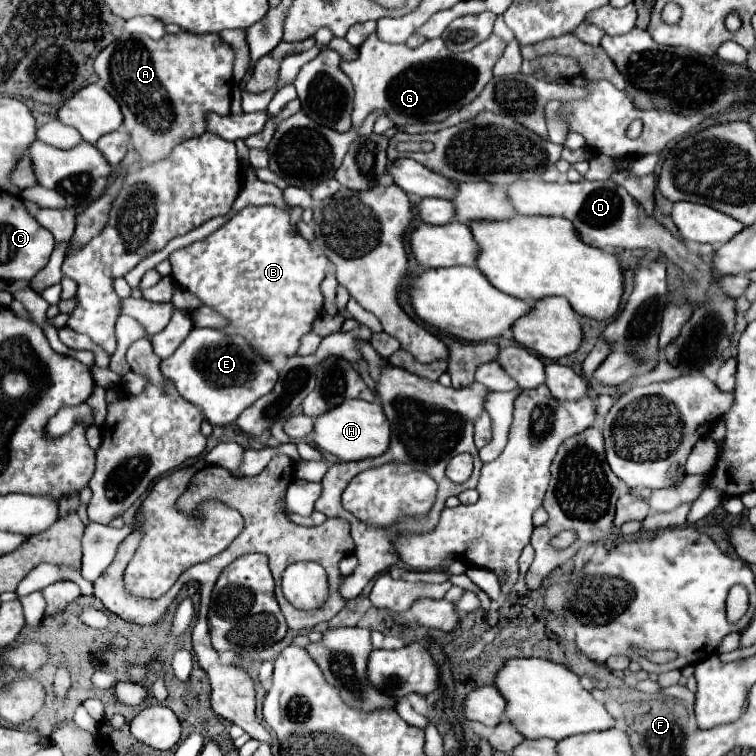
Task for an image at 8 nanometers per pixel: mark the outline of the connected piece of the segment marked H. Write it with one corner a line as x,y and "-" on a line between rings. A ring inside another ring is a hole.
346,399
340,407
320,415
314,423
314,441
318,449
332,453
340,461
358,461
368,457
378,457
388,449
390,443
390,423
382,411
380,403
368,403
362,399

